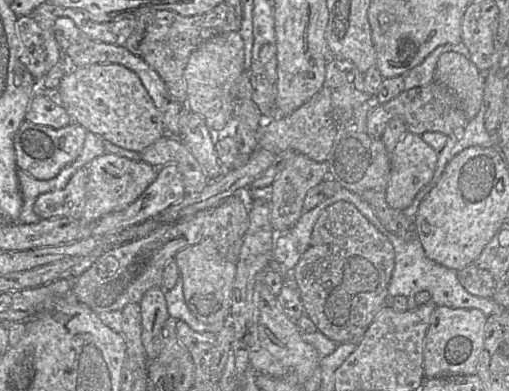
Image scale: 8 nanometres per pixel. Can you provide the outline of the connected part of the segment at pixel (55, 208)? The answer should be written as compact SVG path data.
M82 167L75 171L64 189L40 195L33 205L33 211L40 220L56 217L80 220L86 193L87 168Z

